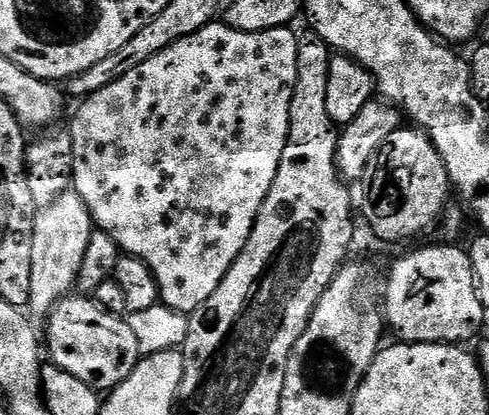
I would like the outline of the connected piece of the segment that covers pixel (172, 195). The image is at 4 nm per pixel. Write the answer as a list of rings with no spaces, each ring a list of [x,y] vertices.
[[[225,23],[205,25],[200,31],[172,43],[172,47],[152,55],[152,59],[144,59],[140,67],[132,67],[132,71],[116,79],[116,83],[108,83],[108,87],[85,98],[79,104],[82,106],[75,111],[74,118],[68,122],[74,156],[73,191],[78,193],[84,206],[91,213],[93,224],[108,235],[112,235],[112,239],[125,256],[148,263],[160,287],[161,304],[172,312],[189,315],[204,307],[204,303],[212,299],[216,287],[220,287],[232,263],[236,263],[240,251],[244,251],[248,235],[252,235],[256,215],[272,187],[272,179],[276,179],[276,171],[280,167],[280,159],[288,143],[290,108],[296,87],[296,51],[299,39],[299,34],[293,33],[294,31],[293,28],[287,27],[259,33],[245,33],[236,31]]]

